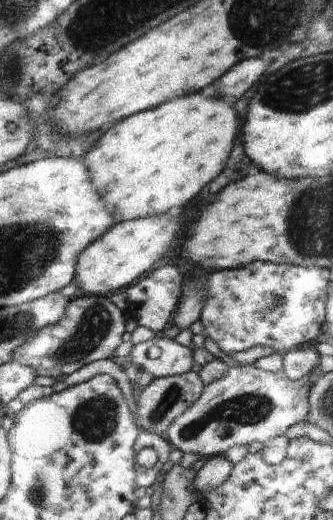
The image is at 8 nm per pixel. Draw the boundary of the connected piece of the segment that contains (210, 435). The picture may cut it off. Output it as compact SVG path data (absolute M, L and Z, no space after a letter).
M253 365L229 367L218 381L203 386L201 397L186 411L183 411L169 426L166 440L184 454L196 454L198 458L224 456L233 445L248 446L252 442L266 443L276 435L286 431L299 421L307 421L309 412L309 389L313 385L312 376L306 374L300 379L290 379L284 370L267 372Z

